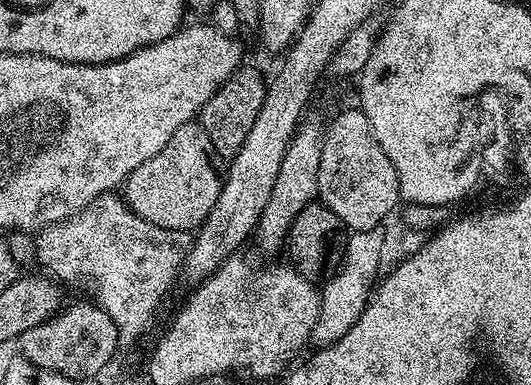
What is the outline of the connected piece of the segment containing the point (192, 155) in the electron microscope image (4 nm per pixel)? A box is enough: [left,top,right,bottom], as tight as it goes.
[122,123,222,230]

